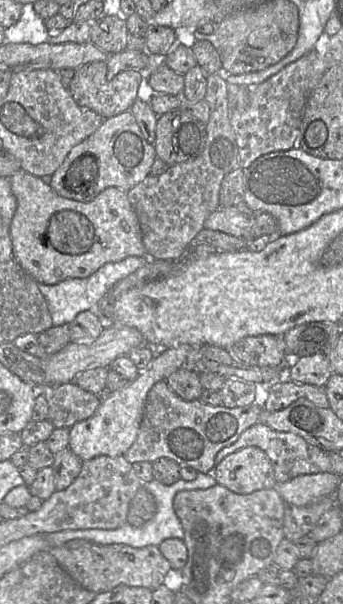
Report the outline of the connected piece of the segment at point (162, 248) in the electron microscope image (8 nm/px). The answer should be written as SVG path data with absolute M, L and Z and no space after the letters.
M224 73L209 75L204 100L210 107L207 138L202 153L193 161L170 166L161 175L149 174L126 192L140 223L141 240L149 259L178 260L189 243L204 228L207 217L219 207L221 182L226 174L240 168L239 152L230 124L229 85Z

